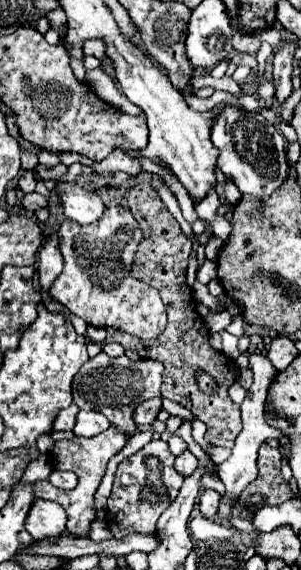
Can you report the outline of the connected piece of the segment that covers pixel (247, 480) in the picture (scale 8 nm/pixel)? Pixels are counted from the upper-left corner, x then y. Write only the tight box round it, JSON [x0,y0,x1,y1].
[218,353,283,499]

